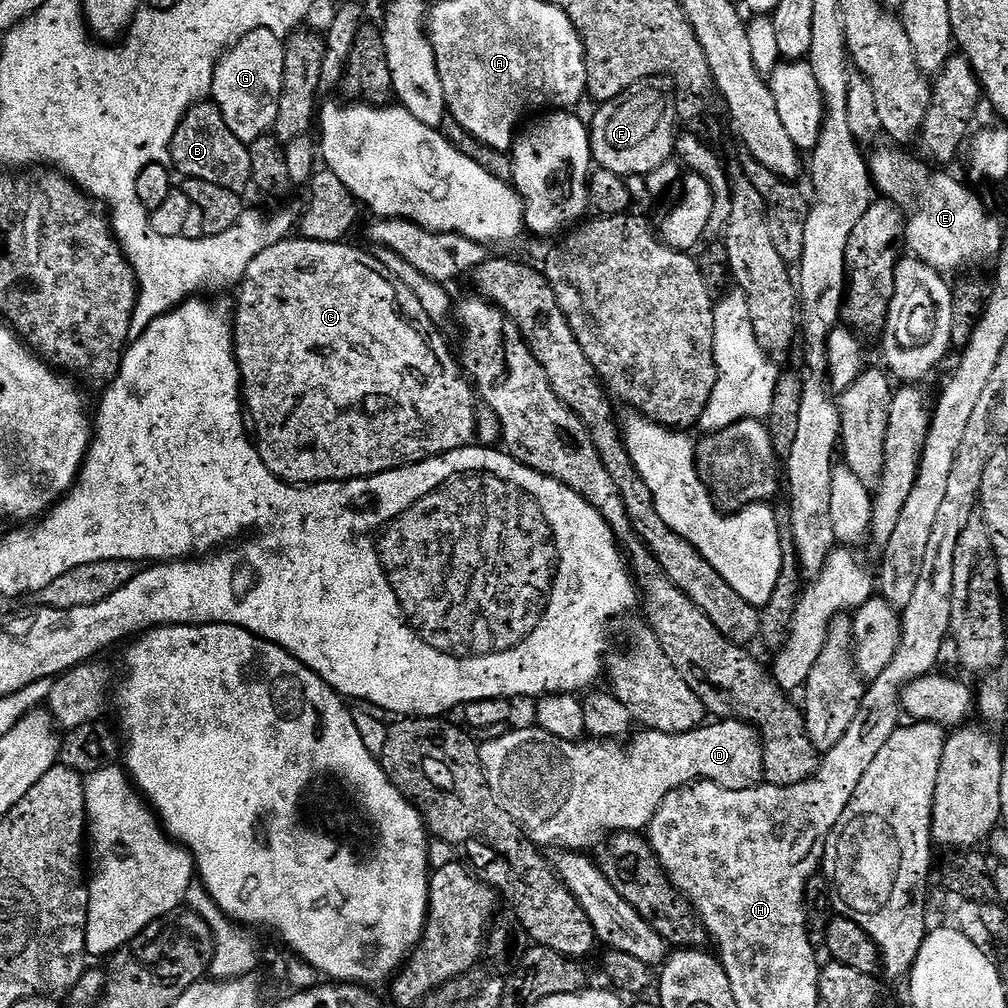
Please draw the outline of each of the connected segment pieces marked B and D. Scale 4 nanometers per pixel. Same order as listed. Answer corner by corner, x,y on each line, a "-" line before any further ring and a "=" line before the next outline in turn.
201,102
195,104
178,126
178,130
172,139
171,167
181,172
181,177
189,180
201,180
202,182
214,182
214,186
222,186
231,192
243,193
244,187
252,184
252,171
250,170
250,154
248,145
243,144
226,126
226,118
222,118
222,110
214,102
=
724,718
719,722
712,723
716,724
708,722
689,732
654,732
644,730
641,731
641,736
633,742
632,748
623,748
623,743
615,740
598,740
595,738
588,738
583,742
580,740
567,740
566,738
560,738
554,734
550,734
538,726
531,726
532,728
520,728
517,732
505,731
503,734
493,735
496,736
493,740
488,740
485,744
481,743
479,745
480,765
486,774
486,782
494,794
494,798
498,798
498,802
506,810
506,814
510,814
510,818
516,820
516,823
524,829
533,844
537,846
557,844
555,847
560,850
588,850
593,847
594,841
597,838
603,837
605,834
611,834
613,832
640,832
641,830
647,829
648,823
654,818
654,814
660,809
665,798
678,788
683,788
700,781
721,784
723,788
729,788
730,790
746,790
747,788
756,787
757,784
765,779
764,742
755,727
751,724
744,723
743,720
734,720
731,718

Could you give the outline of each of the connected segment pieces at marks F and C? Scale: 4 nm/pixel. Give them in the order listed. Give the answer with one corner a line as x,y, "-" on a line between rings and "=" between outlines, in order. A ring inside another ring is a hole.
645,82
631,90
625,91
624,95
617,100
608,100
600,105
598,118
590,125
592,138
592,158
599,167
610,170
614,174
625,178
648,177
661,166
673,159
678,135
678,104
664,88
655,88
655,83
=
285,238
274,246
262,250
246,270
240,291
240,313
234,316
234,339
236,360
240,364
242,400
258,441
262,462
275,476
293,486
307,486
326,480
359,480
362,476
376,476
391,468
402,468
405,464
418,464
429,456
443,456
455,448
466,448
476,435
478,408
472,405
474,388
463,376
452,377
444,369
425,333
408,323
396,307
396,284
387,275
386,269
371,251
363,252
351,242
330,243

